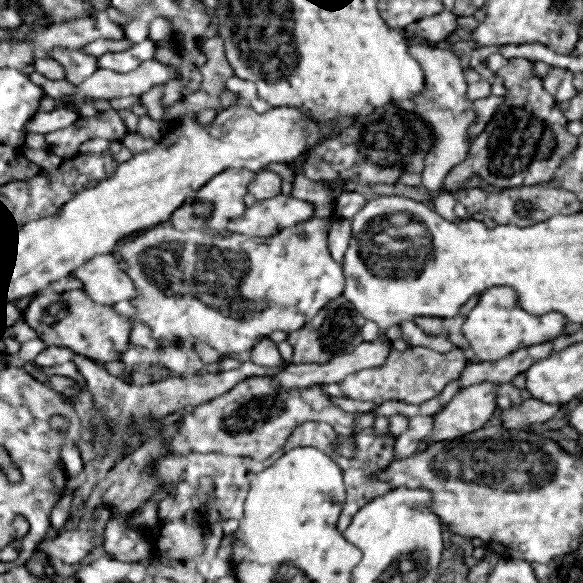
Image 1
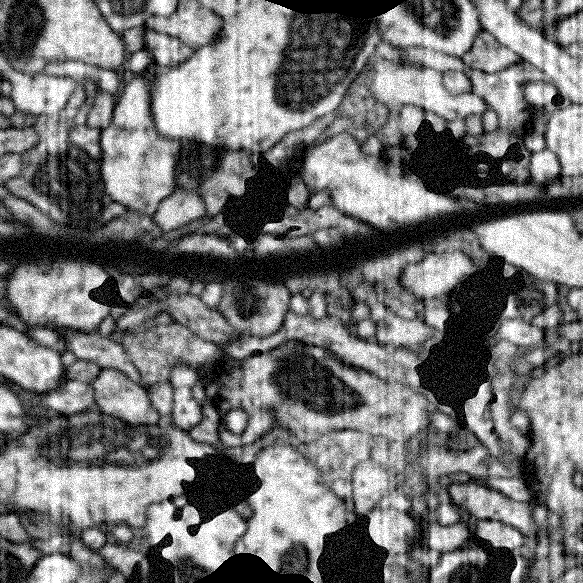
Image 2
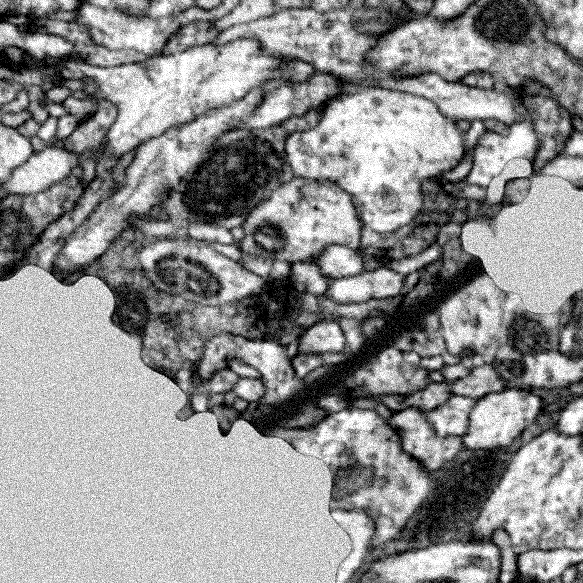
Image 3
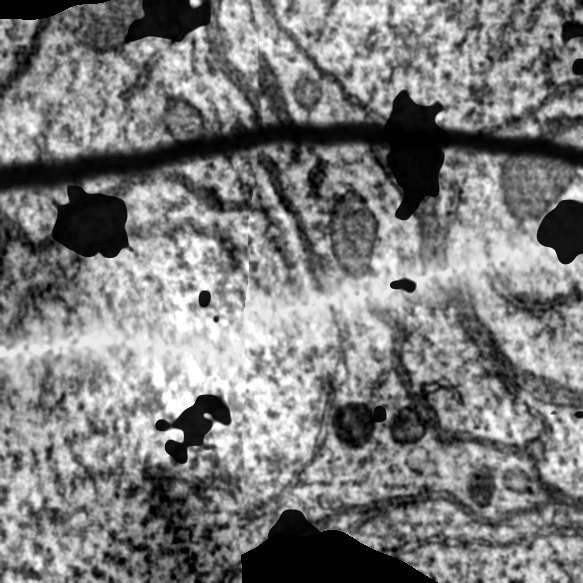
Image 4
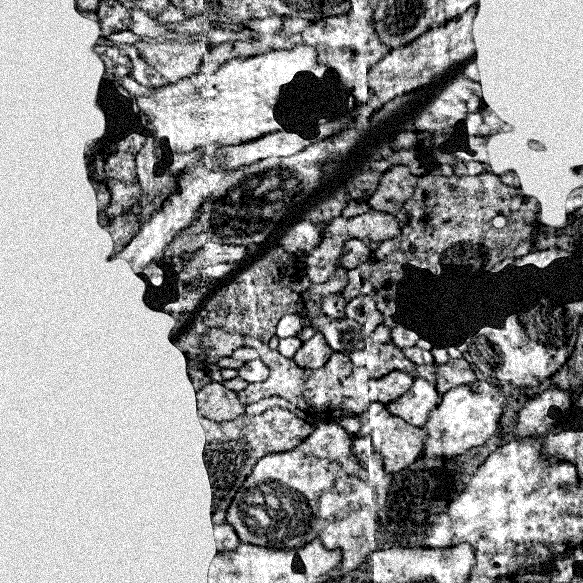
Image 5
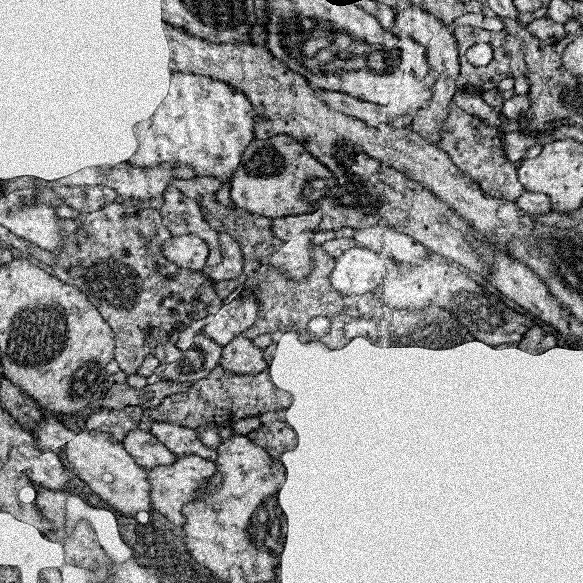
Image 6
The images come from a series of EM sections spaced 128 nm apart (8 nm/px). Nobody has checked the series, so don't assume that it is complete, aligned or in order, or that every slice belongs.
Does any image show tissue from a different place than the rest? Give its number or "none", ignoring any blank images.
4

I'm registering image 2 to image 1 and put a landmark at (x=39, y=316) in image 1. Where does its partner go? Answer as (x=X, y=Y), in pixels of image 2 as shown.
(x=541, y=294)

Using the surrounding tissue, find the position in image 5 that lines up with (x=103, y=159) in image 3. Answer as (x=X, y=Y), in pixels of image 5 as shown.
(x=138, y=185)

